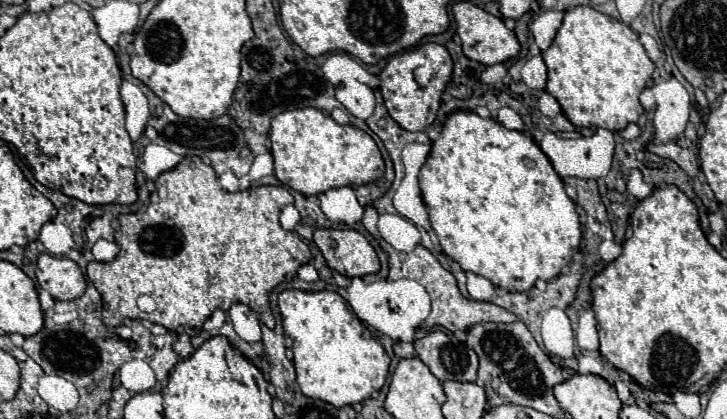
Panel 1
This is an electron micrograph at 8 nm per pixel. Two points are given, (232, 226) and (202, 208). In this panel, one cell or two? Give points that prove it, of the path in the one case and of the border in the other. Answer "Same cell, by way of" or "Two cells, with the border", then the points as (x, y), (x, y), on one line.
Same cell, by way of (215, 211)

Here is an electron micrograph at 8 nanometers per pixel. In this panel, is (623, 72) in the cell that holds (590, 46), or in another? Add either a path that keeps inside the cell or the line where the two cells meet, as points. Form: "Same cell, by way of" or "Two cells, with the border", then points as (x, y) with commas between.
Same cell, by way of (602, 51), (612, 46)

